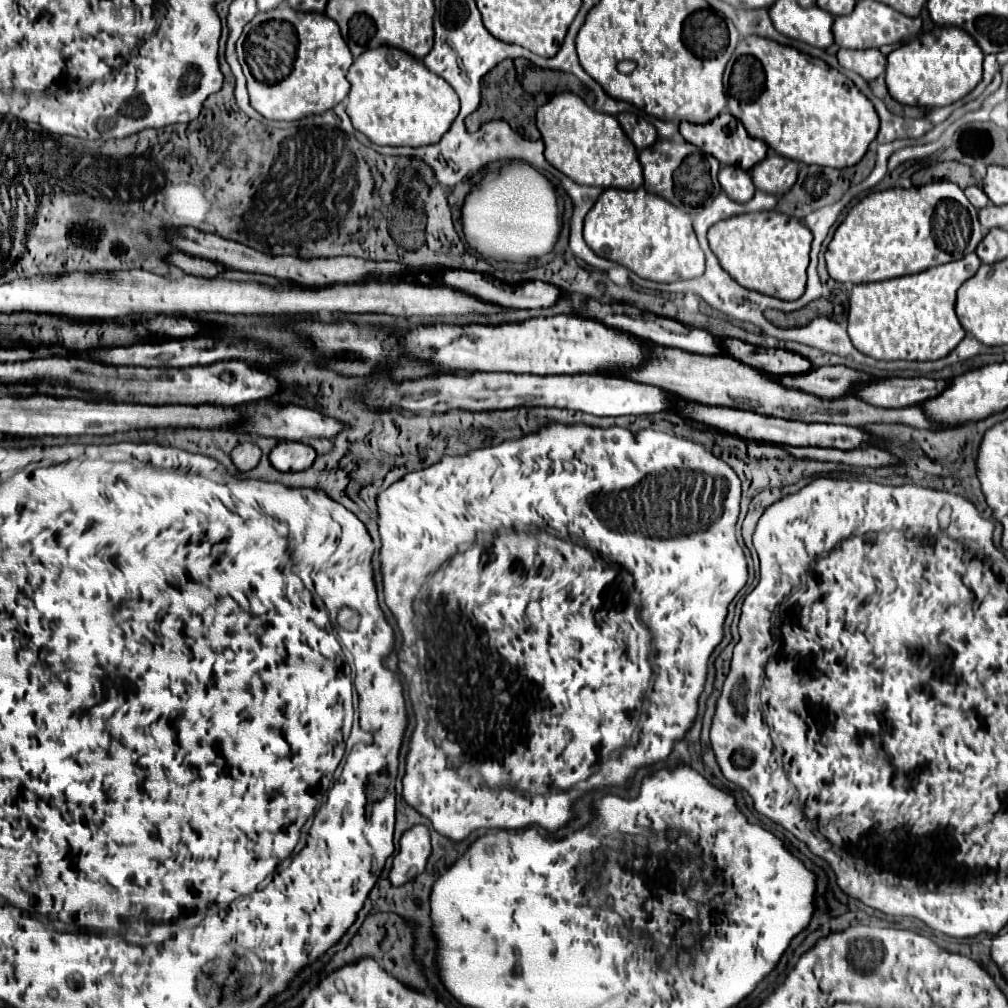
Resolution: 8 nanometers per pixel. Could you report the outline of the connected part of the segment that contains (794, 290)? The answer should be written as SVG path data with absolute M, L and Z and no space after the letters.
M773 209L763 213L745 213L735 215L731 219L723 219L709 229L709 247L717 255L721 267L743 287L757 289L763 295L773 295L777 299L799 299L805 291L807 281L807 265L809 265L809 251L811 251L813 233L811 229L797 217L787 217L785 213Z

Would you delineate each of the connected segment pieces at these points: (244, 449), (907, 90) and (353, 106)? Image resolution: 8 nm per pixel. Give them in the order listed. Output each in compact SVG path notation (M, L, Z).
M241 443L231 451L231 459L239 471L249 471L259 463L261 449L253 443Z
M933 27L887 55L885 81L891 97L903 105L943 107L963 99L981 81L983 51L959 27Z
M377 47L359 55L349 67L351 83L347 115L353 127L375 145L421 147L437 143L459 115L459 97L453 87L425 67L421 59L397 47Z

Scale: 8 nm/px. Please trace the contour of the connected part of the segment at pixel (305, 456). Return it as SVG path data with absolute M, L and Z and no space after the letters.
M279 441L269 453L269 461L279 471L303 471L313 465L317 453L307 443Z

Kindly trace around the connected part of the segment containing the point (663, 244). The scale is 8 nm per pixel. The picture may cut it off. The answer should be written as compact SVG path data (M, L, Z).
M643 187L635 191L605 189L585 217L583 237L599 257L607 257L655 283L693 279L703 275L705 269L705 255L697 243L689 213L659 195L647 193Z

